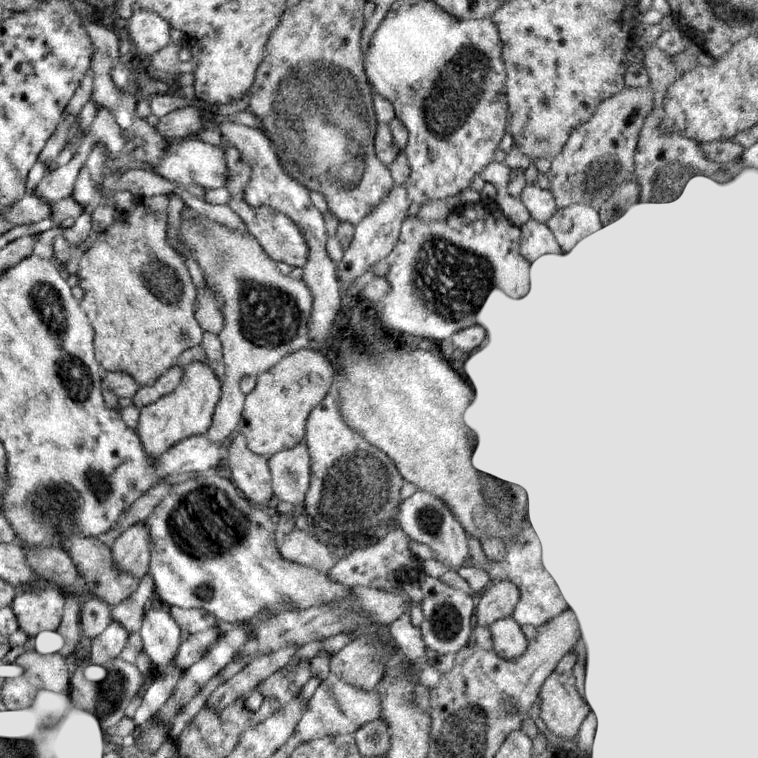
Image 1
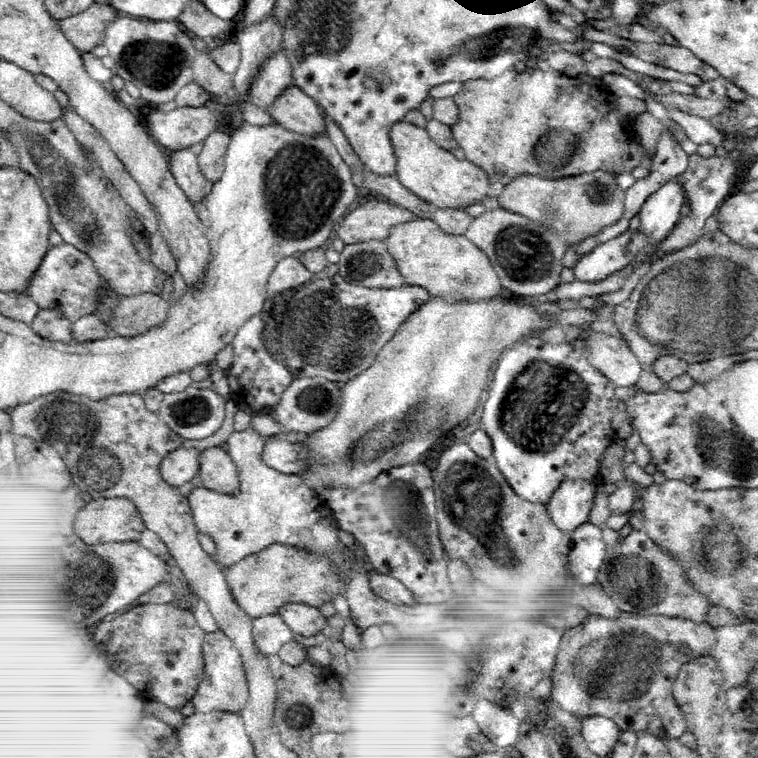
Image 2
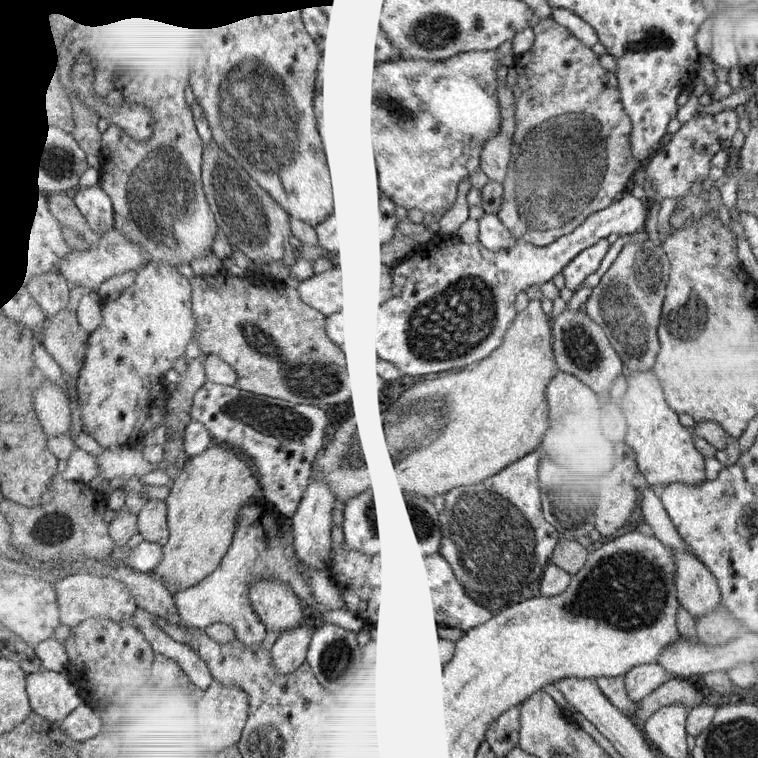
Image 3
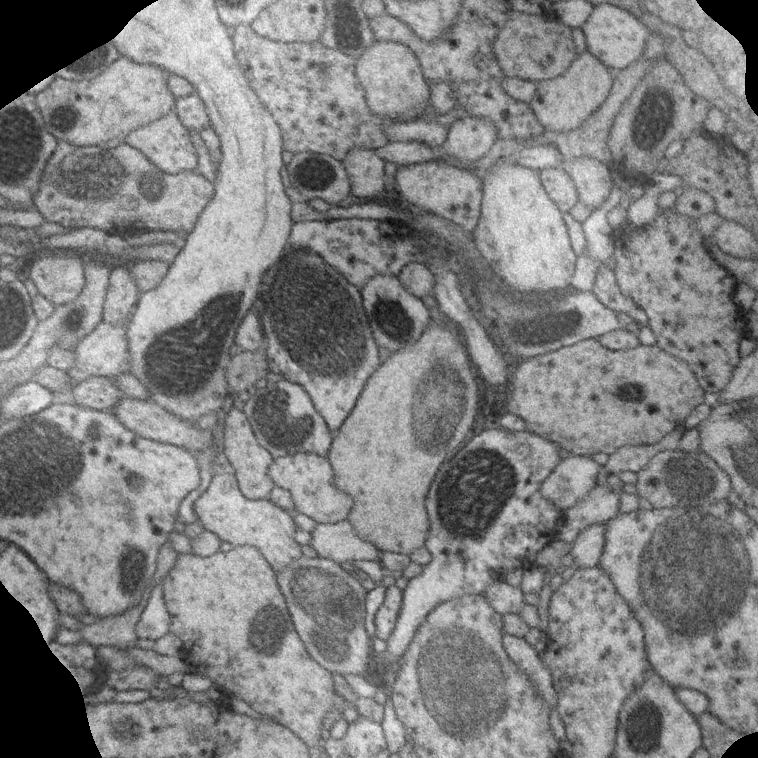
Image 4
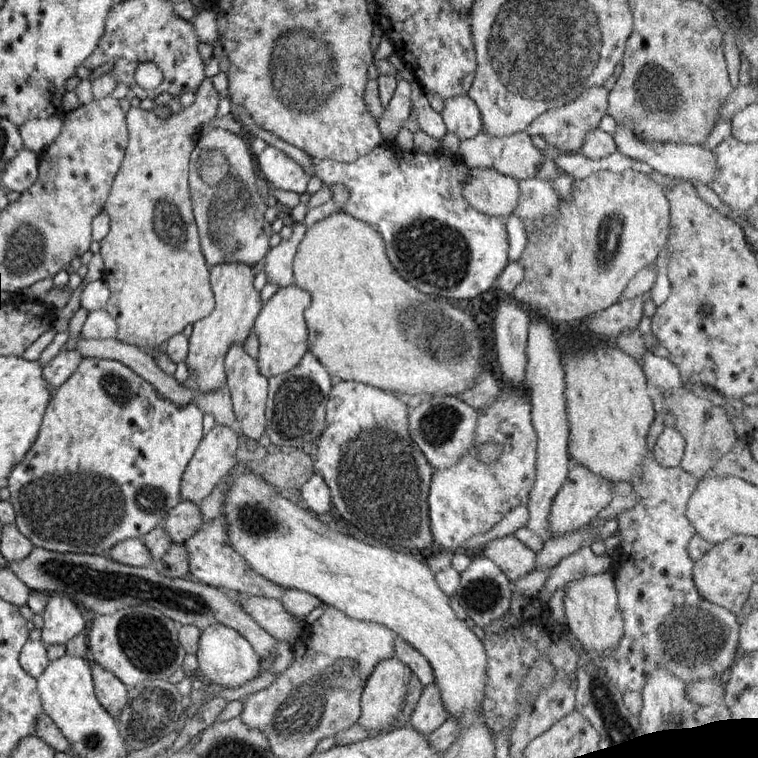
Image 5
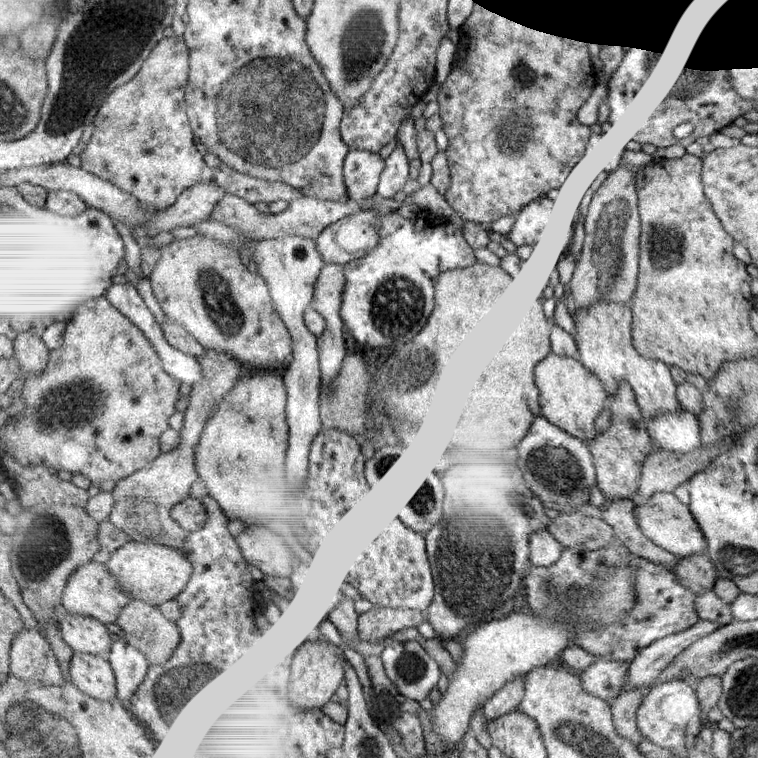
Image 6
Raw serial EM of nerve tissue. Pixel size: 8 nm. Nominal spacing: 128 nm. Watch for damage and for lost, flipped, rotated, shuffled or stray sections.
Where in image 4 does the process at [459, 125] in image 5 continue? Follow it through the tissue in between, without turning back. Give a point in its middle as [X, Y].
[586, 548]

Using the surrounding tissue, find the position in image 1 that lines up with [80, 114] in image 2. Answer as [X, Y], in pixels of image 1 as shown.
[161, 757]

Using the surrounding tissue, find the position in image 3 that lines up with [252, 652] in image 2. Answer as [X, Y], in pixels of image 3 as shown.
[114, 573]

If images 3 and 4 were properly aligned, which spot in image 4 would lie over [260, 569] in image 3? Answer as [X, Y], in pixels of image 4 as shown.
[444, 196]

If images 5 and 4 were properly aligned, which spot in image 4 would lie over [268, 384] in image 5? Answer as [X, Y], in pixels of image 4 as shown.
[273, 456]

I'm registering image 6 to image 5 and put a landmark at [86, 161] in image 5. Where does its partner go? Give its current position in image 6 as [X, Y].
[745, 189]

